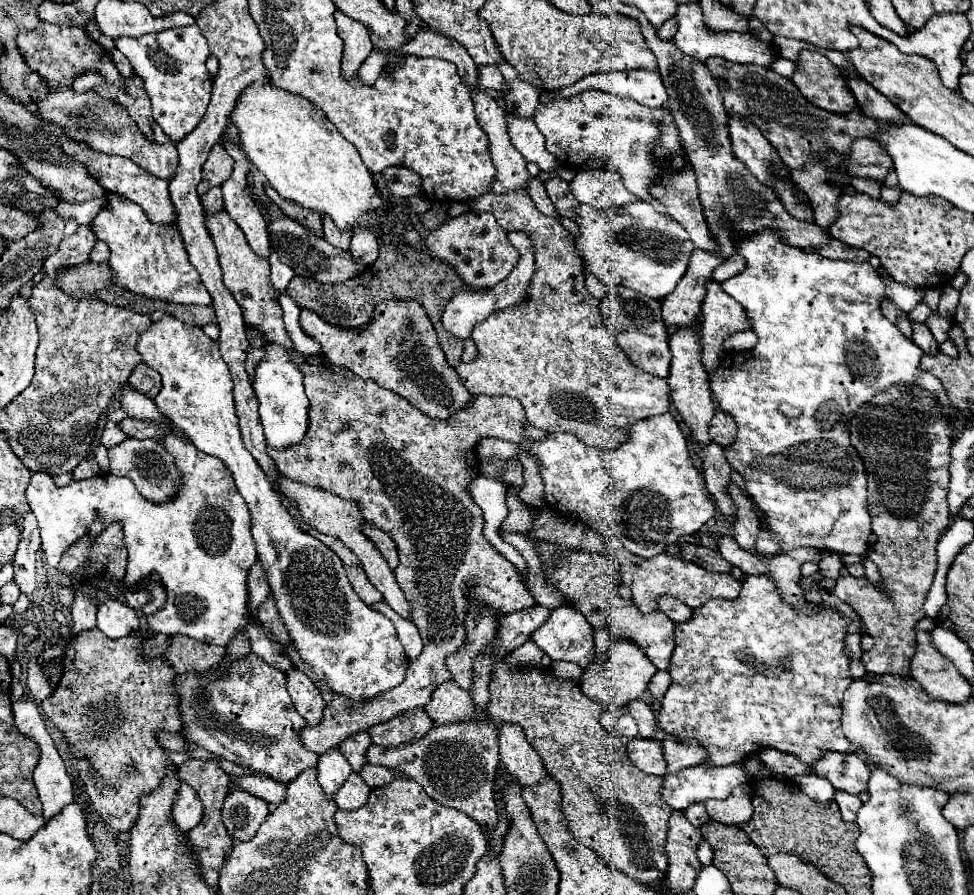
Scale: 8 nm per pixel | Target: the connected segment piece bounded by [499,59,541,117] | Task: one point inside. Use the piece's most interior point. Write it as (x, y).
(523, 100)

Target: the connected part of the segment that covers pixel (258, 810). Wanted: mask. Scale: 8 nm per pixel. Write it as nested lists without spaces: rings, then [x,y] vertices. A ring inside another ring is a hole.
[[[235,789],[225,797],[223,823],[237,841],[251,841],[267,815],[267,803],[247,791]]]

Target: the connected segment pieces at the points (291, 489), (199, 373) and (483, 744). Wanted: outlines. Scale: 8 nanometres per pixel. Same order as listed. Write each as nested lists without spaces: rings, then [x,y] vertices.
[[[281,473],[277,475],[277,485],[279,485],[281,495],[287,497],[287,499],[291,499],[291,501],[297,505],[301,517],[303,517],[313,529],[317,529],[317,531],[321,531],[321,533],[325,533],[325,535],[333,535],[333,537],[341,539],[341,541],[359,557],[359,561],[361,561],[361,565],[363,565],[363,569],[365,569],[369,581],[383,593],[383,597],[385,597],[385,601],[389,603],[389,607],[391,607],[397,615],[401,615],[403,619],[409,619],[409,617],[411,617],[411,607],[409,607],[409,601],[405,599],[401,587],[397,585],[393,571],[389,569],[387,561],[385,561],[383,555],[377,551],[377,547],[373,545],[373,541],[361,533],[363,517],[361,517],[361,513],[359,513],[357,503],[355,503],[355,501],[341,499],[341,497],[337,497],[337,495],[333,495],[333,493],[327,493],[327,491],[323,491],[323,489],[319,489],[319,487],[311,487],[311,485],[303,485],[303,483],[291,481],[291,479],[287,479],[287,477],[281,475]]]
[[[165,315],[157,323],[151,323],[151,327],[143,331],[143,335],[139,335],[139,343],[135,349],[139,351],[143,363],[157,369],[163,377],[163,389],[155,397],[157,409],[169,421],[181,427],[199,451],[223,459],[233,473],[235,485],[251,513],[251,535],[255,541],[257,559],[261,561],[261,567],[267,575],[267,583],[271,587],[279,617],[283,619],[283,625],[287,627],[291,643],[295,645],[299,657],[317,675],[317,683],[327,685],[335,695],[345,695],[349,707],[355,707],[359,701],[369,701],[383,691],[397,687],[405,679],[409,659],[403,651],[401,641],[397,639],[393,623],[359,599],[345,575],[341,559],[319,539],[307,535],[295,525],[291,513],[281,503],[281,495],[273,489],[253,455],[243,447],[233,405],[233,381],[225,361],[221,359],[217,341],[207,337],[201,327],[181,323],[173,315]]]
[[[491,719],[485,721],[463,721],[433,727],[427,735],[417,741],[405,743],[395,749],[385,749],[371,745],[367,751],[367,761],[371,765],[383,765],[389,769],[399,769],[407,777],[415,779],[425,793],[441,805],[463,811],[475,819],[489,837],[497,825],[497,809],[493,797],[495,767],[499,767],[497,751],[497,731]]]

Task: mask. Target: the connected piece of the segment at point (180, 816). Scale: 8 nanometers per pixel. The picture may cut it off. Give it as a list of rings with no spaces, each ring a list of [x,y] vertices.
[[[181,783],[175,805],[173,805],[173,819],[179,825],[179,829],[183,833],[191,831],[193,827],[197,827],[203,821],[203,803],[197,797],[195,789],[191,785]]]

